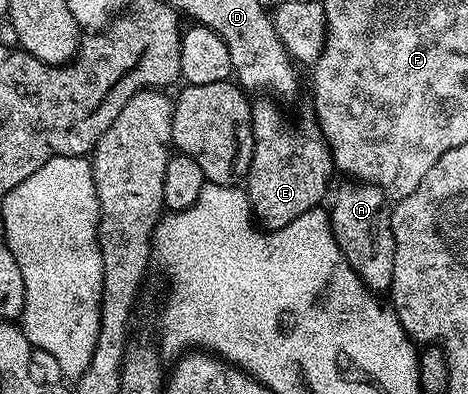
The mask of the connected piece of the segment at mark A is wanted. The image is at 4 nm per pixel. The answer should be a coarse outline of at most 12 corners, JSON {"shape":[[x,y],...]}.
{"shape":[[371,184],[331,199],[344,259],[373,292],[391,291],[392,206]]}

